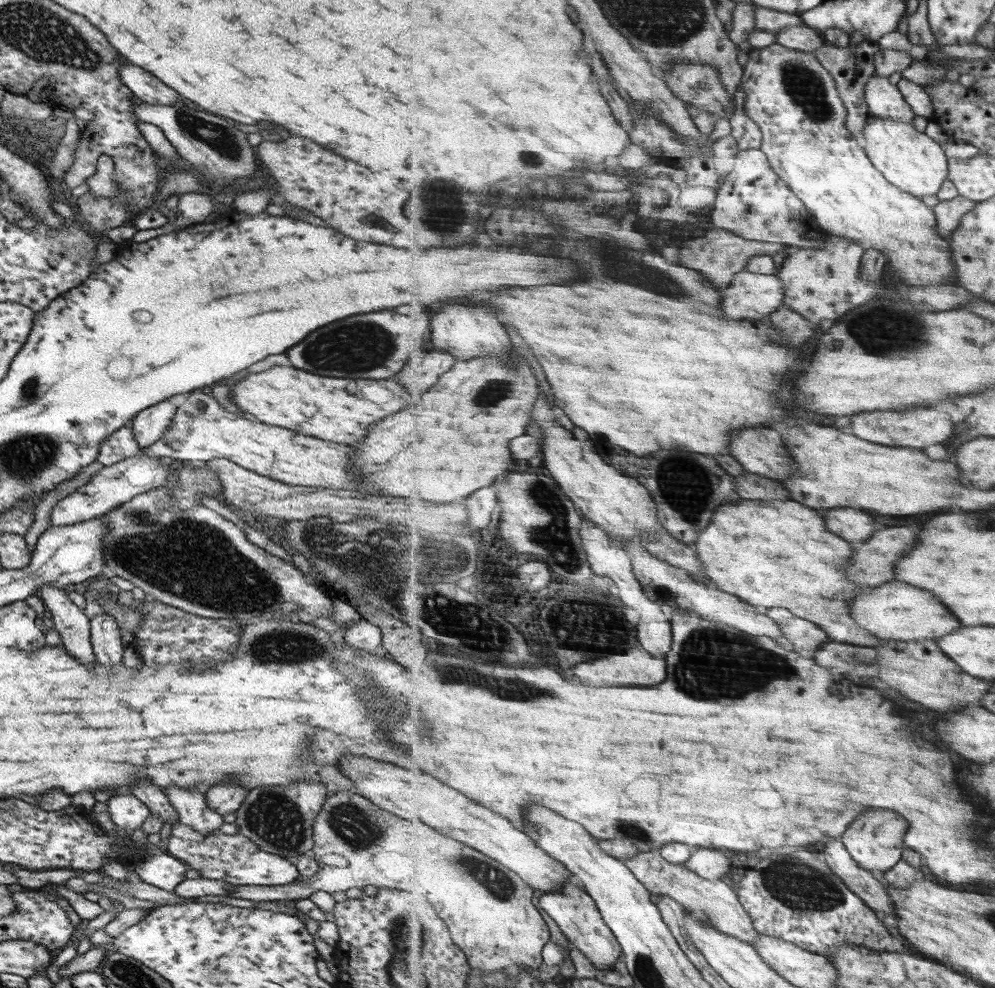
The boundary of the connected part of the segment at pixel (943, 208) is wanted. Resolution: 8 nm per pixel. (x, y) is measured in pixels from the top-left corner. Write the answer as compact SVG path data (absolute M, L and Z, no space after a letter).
M959 195L947 201L939 201L933 208L938 218L938 231L949 238L961 226L963 217L977 208L978 202Z

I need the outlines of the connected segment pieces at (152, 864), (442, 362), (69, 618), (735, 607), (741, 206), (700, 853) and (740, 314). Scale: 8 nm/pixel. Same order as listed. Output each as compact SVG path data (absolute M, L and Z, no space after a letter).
M168 853L149 855L133 870L139 880L163 891L172 892L185 879L189 866Z
M432 348L427 354L419 358L417 353L413 353L410 359L406 359L405 366L401 368L399 374L399 384L405 390L419 392L419 390L431 390L440 380L440 376L449 372L458 358L453 354Z
M42 584L39 598L52 619L50 626L58 632L60 643L79 664L92 664L94 656L90 645L89 621L83 610L71 603L63 589Z
M625 543L623 547L632 556L634 573L638 581L643 585L645 594L651 601L660 605L667 604L673 609L689 609L697 611L705 620L728 624L745 631L752 636L768 636L782 642L785 638L779 623L769 616L762 609L741 600L734 594L722 591L721 589L707 585L699 580L695 580L689 575L687 570L676 568L659 560L651 553L647 552L639 543Z
M763 149L738 151L733 170L716 191L711 220L717 229L733 231L749 240L786 244L793 250L819 248L830 236L813 218L808 206L777 174Z
M697 847L693 849L691 858L684 863L687 868L699 874L706 879L718 880L723 878L725 874L731 872L731 866L735 862L731 862L731 858L721 852L720 849L706 849Z
M748 270L735 275L733 282L722 289L722 311L728 318L766 320L784 305L786 298L784 282L781 277L768 274L757 274Z

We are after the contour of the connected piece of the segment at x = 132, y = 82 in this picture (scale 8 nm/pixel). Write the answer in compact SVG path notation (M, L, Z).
M121 66L118 75L120 81L131 90L135 98L147 104L172 105L173 102L179 102L181 98L175 90L161 84L149 72L143 74L143 70L137 66Z

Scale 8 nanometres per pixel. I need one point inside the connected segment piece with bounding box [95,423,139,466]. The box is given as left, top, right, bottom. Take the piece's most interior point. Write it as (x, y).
(120, 445)

